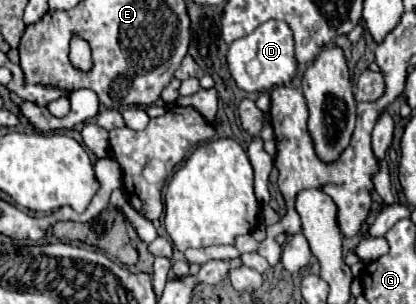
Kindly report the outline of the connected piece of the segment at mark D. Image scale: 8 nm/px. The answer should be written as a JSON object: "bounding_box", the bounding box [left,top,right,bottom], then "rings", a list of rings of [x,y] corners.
{"bounding_box":[228,20,298,92],"rings":[[[268,20],[252,34],[232,42],[228,50],[228,70],[236,80],[236,86],[246,92],[268,92],[274,86],[290,84],[298,72],[290,26],[280,20]]]}

